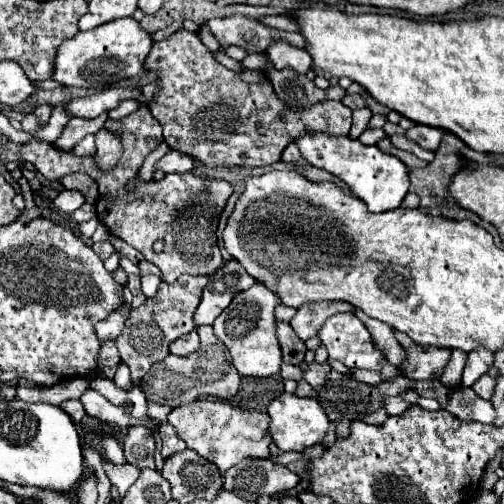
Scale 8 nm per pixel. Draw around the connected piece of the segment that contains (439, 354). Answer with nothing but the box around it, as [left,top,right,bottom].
[398,344,450,380]

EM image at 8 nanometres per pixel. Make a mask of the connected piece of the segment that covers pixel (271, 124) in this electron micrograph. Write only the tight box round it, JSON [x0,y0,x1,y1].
[144,30,352,168]

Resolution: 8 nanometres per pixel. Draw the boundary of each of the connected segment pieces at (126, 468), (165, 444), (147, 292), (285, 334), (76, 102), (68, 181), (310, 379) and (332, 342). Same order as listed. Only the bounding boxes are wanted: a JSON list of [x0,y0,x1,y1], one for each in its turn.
[[104,460,140,502],[158,422,186,458],[141,275,161,297],[276,320,306,366],[68,88,140,118],[58,172,98,204],[304,362,330,388],[318,314,384,370]]

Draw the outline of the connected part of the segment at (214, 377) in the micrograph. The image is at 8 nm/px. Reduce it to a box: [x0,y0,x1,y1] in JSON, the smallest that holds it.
[140,326,240,406]

